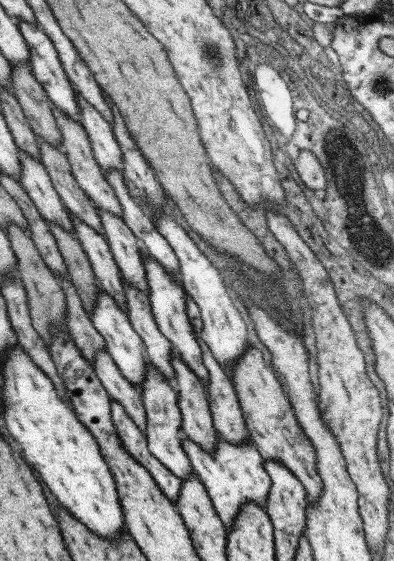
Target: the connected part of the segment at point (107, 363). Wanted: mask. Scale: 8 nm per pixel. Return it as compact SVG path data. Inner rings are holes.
M97 351L94 358L94 369L99 382L113 401L123 405L127 414L146 432L146 410L139 390L121 374L119 367L107 351Z

